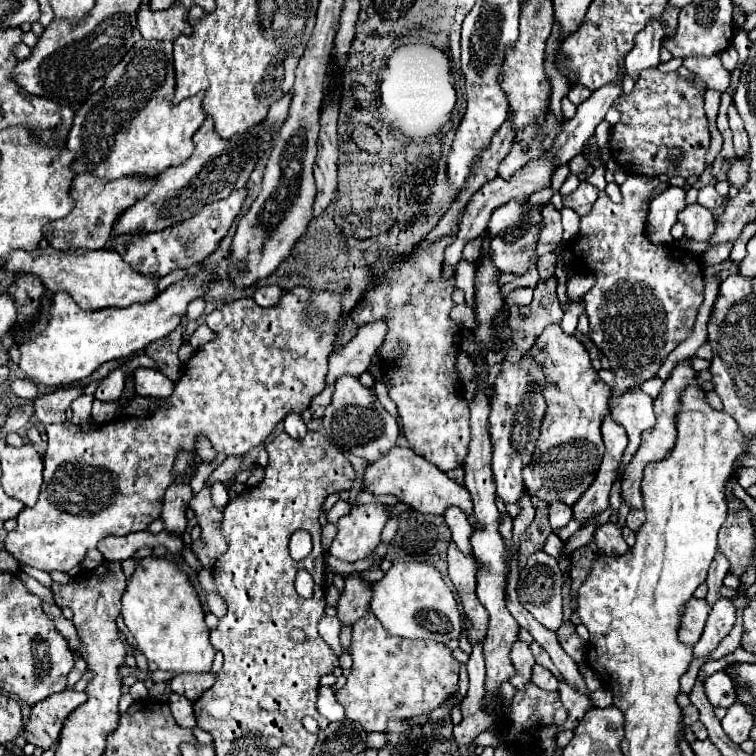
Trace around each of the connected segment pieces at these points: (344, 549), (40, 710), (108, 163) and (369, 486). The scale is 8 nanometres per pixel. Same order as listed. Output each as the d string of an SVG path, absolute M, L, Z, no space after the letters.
M382 505L352 507L350 515L336 523L338 535L332 541L330 555L348 563L368 557L380 545L380 533L386 521L388 513Z
M72 689L46 697L42 703L36 703L32 707L22 737L26 739L26 743L32 743L34 747L40 747L44 751L50 749L50 745L60 735L64 719L84 701L86 701L86 693Z
M140 39L130 53L110 71L104 87L76 113L66 145L76 153L74 173L90 171L100 179L126 175L156 177L172 165L184 163L194 153L194 131L202 125L202 93L174 105L172 41Z
M392 447L388 455L378 459L376 463L368 465L366 475L364 475L366 491L374 495L394 495L398 501L410 505L412 509L420 513L434 513L434 515L444 515L448 507L460 507L466 515L472 527L478 527L478 521L474 519L472 513L472 499L470 493L466 491L464 485L458 485L452 481L444 471L440 471L436 465L426 461L422 455L414 453L412 449L406 447Z

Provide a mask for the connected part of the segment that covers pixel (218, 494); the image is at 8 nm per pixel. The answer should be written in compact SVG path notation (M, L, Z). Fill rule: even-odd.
M212 483L212 485L208 485L208 489L211 491L214 506L223 510L228 504L228 491L226 491L224 483Z

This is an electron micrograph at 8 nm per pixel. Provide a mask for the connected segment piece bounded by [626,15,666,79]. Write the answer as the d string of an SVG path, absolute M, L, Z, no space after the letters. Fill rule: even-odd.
M660 15L658 19L654 19L654 23L646 25L646 31L638 33L638 39L634 39L634 49L630 51L630 55L626 55L626 73L634 79L638 79L638 73L642 69L650 69L660 63L664 27L666 21Z

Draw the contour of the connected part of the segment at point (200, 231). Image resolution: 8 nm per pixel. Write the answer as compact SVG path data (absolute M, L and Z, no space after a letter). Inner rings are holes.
M238 189L230 197L206 205L196 217L184 223L178 223L162 231L150 231L146 235L114 235L110 243L134 271L146 275L150 273L152 277L164 277L176 269L188 269L204 261L210 253L214 253L220 241L230 231L234 217L240 213L244 205L244 199L246 199L246 189Z

